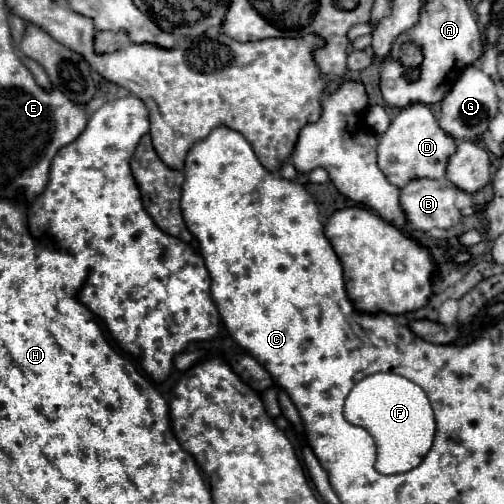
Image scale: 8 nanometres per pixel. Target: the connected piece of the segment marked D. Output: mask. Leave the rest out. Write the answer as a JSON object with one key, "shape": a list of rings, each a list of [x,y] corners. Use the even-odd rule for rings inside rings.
{"shape":[[[411,104],[403,108],[391,122],[385,134],[379,136],[379,168],[397,188],[407,186],[415,178],[443,178],[447,162],[457,150],[457,140],[451,138],[437,122],[427,104]]]}

